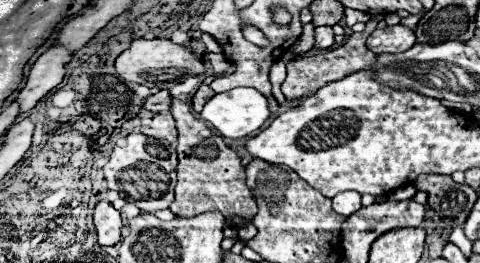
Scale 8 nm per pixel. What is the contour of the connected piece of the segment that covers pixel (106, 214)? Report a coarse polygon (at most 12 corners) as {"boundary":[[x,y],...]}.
{"boundary":[[106,201],[94,211],[98,243],[116,245],[121,239],[120,213]]}

